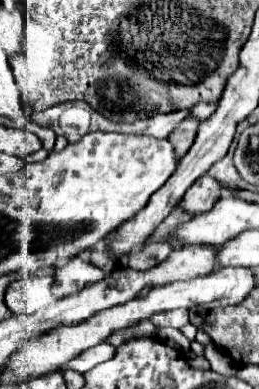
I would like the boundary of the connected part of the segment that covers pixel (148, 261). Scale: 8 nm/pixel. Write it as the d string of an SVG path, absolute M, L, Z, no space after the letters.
M167 241L151 243L141 251L133 251L129 255L127 265L131 269L137 269L137 271L147 271L147 269L153 269L155 265L159 265L159 261L165 261L171 251L173 251L173 245Z

